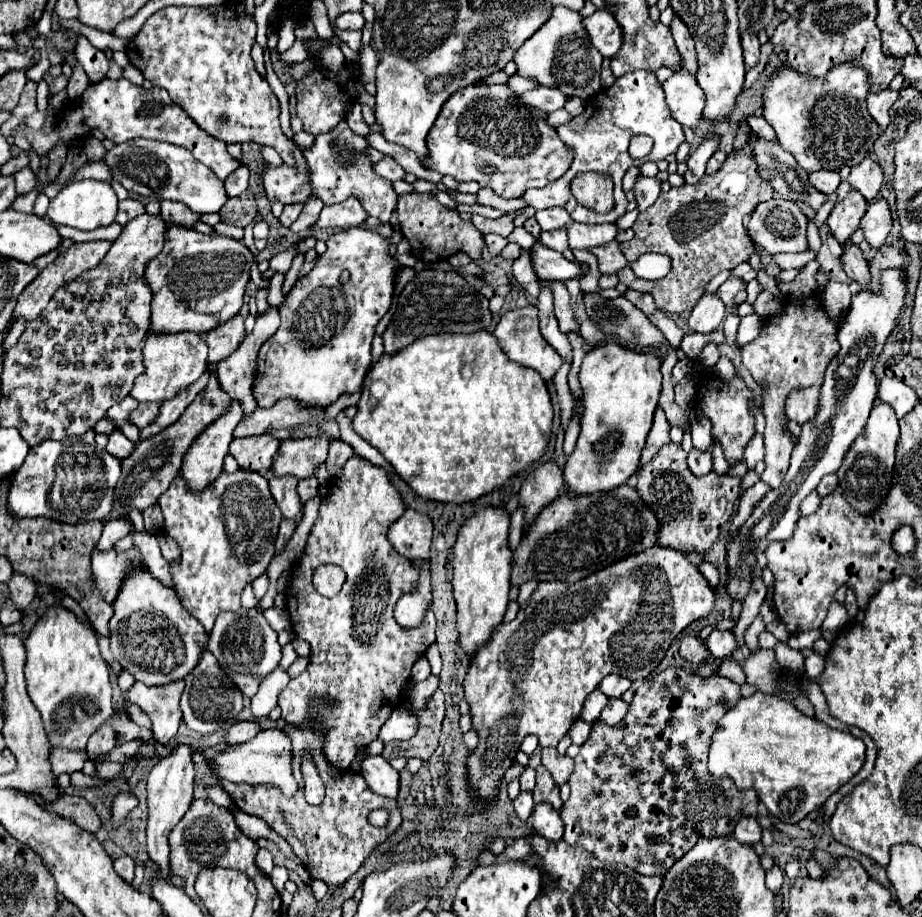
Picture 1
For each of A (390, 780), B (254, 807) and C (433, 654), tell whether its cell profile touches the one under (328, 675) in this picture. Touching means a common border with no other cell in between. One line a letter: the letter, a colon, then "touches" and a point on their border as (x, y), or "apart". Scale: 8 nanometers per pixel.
A: touches (358, 749)
B: touches (326, 756)
C: touches (427, 647)

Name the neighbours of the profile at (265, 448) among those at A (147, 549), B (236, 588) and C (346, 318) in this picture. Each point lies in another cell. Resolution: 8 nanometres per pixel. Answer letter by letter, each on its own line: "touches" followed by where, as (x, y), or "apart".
A: apart
B: touches (251, 469)
C: apart

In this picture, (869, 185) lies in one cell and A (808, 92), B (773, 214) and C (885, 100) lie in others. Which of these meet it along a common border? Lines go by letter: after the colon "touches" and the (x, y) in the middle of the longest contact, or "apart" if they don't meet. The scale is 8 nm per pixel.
A: touches (860, 162)
B: apart
C: apart

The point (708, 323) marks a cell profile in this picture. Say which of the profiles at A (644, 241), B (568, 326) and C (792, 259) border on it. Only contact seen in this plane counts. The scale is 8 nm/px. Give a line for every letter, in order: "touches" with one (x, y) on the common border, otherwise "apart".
A: touches (696, 303)
B: apart
C: apart

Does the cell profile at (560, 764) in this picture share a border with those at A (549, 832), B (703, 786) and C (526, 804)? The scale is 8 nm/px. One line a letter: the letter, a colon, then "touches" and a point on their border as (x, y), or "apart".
A: apart
B: touches (572, 770)
C: apart

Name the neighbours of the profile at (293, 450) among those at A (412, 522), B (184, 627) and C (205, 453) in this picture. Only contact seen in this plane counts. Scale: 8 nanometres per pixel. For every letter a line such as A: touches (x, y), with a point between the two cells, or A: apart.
A: apart
B: apart
C: apart

